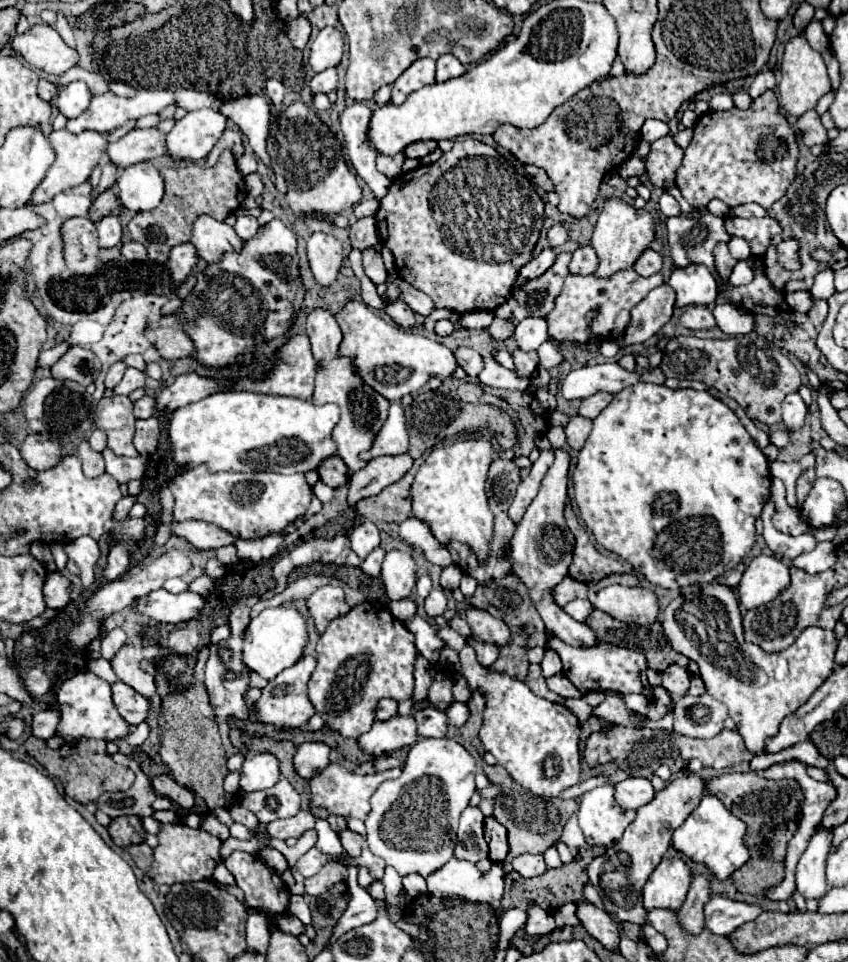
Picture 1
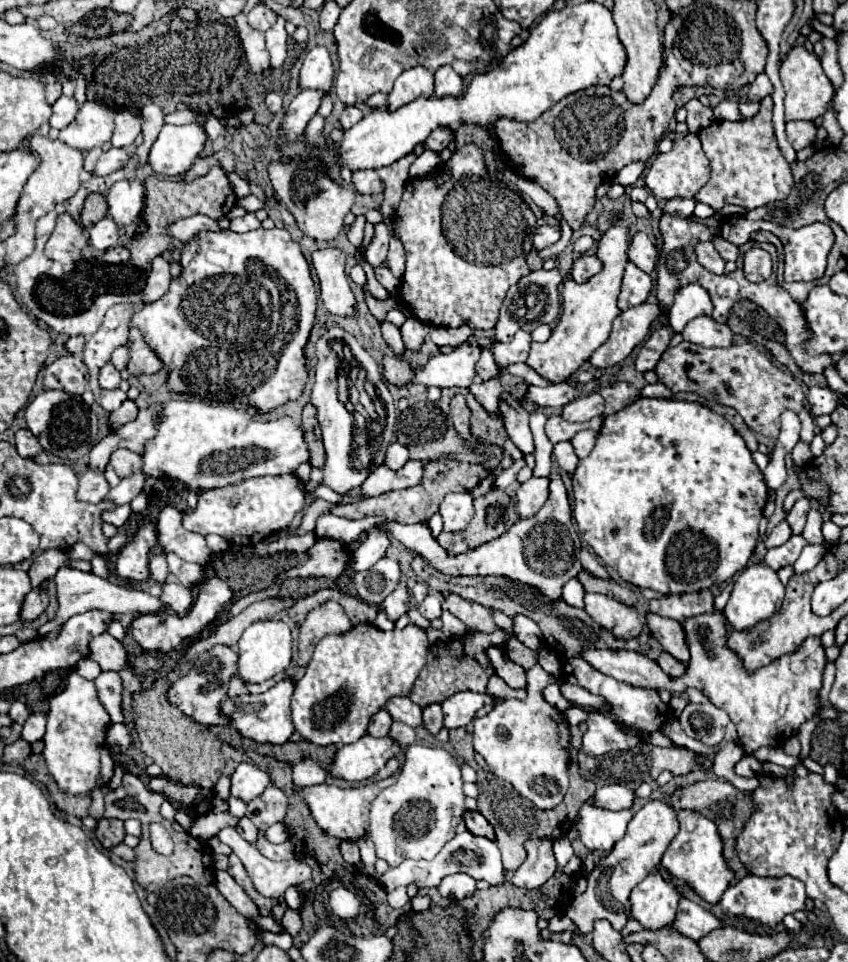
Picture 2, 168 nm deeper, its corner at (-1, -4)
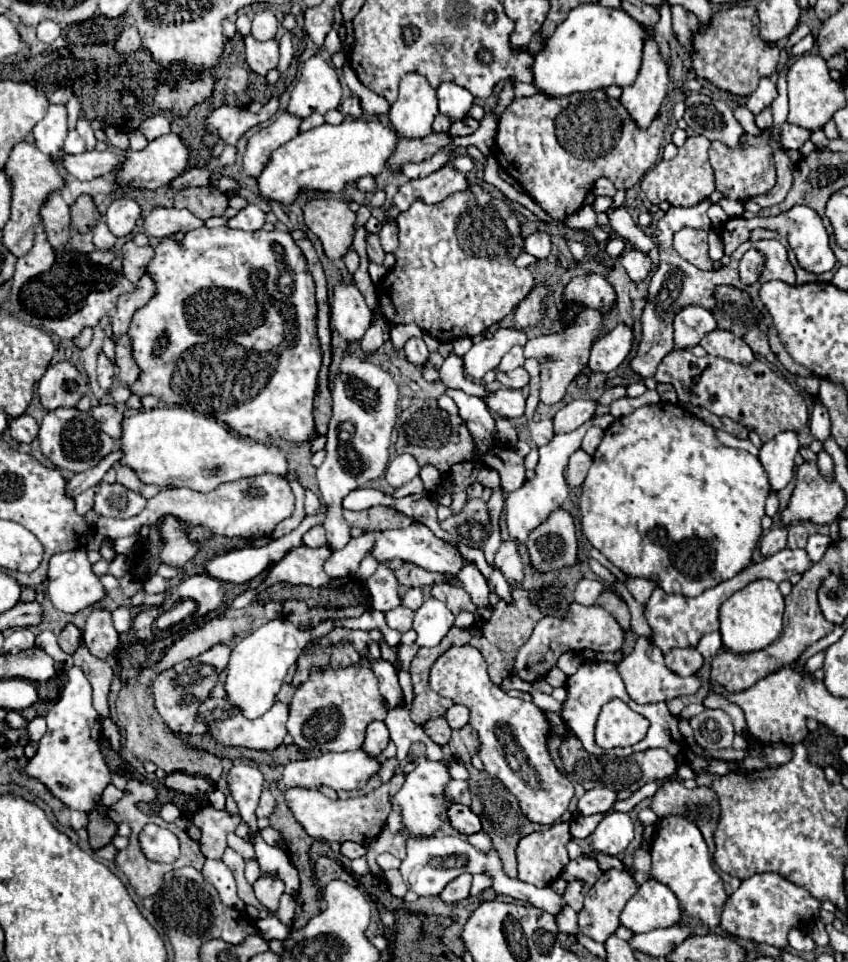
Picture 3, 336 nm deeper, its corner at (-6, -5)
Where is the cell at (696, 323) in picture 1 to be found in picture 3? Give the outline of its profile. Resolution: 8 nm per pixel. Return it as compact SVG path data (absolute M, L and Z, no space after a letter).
M715 329L711 333L707 333L701 343L699 343L709 355L717 355L717 357L725 357L731 359L735 363L751 363L755 359L751 347L747 343L743 343L743 339L739 339L737 335L733 335L731 331L723 331L723 329Z

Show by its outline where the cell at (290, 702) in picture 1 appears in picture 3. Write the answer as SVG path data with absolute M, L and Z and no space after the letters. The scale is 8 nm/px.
M207 699L207 703L203 703L203 707L199 707L199 715L201 719L209 725L211 735L223 743L223 745L233 745L233 747L249 747L249 749L259 749L259 751L271 751L275 747L279 747L283 743L283 737L287 735L287 715L289 715L289 707L287 703L275 701L273 707L259 719L247 719L243 717L243 713L239 711L239 707L231 705L227 699Z

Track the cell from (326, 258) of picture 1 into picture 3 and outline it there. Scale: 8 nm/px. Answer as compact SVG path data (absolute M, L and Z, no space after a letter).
M337 283L333 287L333 299L331 299L331 321L339 335L345 341L361 339L371 325L373 313L379 313L381 307L369 307L363 299L363 295L357 291L353 283Z

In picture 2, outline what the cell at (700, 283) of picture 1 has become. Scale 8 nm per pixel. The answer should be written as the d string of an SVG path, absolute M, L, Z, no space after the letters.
M688 284L676 292L674 304L668 312L672 332L682 332L684 326L698 316L712 316L712 302L702 286Z

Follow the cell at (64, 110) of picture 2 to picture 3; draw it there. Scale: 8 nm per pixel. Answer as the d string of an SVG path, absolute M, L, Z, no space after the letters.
M49 105L47 115L33 127L33 137L43 153L55 155L67 137L67 107Z

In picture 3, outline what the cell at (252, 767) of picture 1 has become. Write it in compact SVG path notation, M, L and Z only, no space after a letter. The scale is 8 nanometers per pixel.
M239 763L239 765L233 765L229 775L227 775L227 781L229 781L229 789L231 789L231 795L235 799L235 803L239 803L239 813L243 815L243 821L247 821L247 825L251 827L251 833L257 835L257 825L255 825L255 799L261 797L261 791L263 791L263 773L253 767L253 765L245 765L245 763Z

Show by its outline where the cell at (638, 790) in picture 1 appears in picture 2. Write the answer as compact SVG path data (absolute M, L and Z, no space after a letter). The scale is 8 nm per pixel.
M608 784L592 794L594 806L606 810L628 810L634 802L634 792L622 784Z

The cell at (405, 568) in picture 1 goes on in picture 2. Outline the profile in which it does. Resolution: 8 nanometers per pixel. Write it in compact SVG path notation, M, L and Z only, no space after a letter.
M400 582L398 588L382 602L382 610L386 612L388 620L392 620L392 622L396 622L400 616L404 616L408 612L408 606L410 606L410 592L404 582Z

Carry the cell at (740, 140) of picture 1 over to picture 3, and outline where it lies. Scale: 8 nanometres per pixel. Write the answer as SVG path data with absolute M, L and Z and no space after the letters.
M763 129L761 135L749 135L745 133L741 137L741 147L727 147L723 141L711 141L709 159L711 167L715 171L715 189L723 193L725 199L731 201L743 201L753 199L759 195L769 193L775 187L775 163L773 163L773 149L769 145L769 129Z

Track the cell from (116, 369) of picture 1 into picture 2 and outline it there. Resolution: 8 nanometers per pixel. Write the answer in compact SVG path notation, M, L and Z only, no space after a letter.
M108 362L102 370L100 370L100 388L108 388L108 390L114 390L114 388L118 388L118 384L120 384L120 372Z

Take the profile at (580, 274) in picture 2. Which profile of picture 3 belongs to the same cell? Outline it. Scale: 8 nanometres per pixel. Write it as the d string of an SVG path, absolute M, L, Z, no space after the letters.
M583 273L567 285L565 301L581 301L585 307L609 311L615 303L615 291L603 273Z

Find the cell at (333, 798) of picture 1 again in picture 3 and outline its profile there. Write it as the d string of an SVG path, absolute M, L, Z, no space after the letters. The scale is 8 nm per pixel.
M397 773L389 783L383 783L379 789L371 791L369 795L361 795L361 797L353 797L353 799L329 799L325 797L321 791L317 789L305 789L305 787L291 787L285 791L285 799L295 815L295 819L303 825L303 829L311 835L311 837L319 837L325 841L337 841L337 843L345 843L345 841L355 841L355 843L367 843L373 841L381 829L385 827L387 815L391 811L391 795L395 795L395 791L399 791L399 787L403 785L405 775Z

